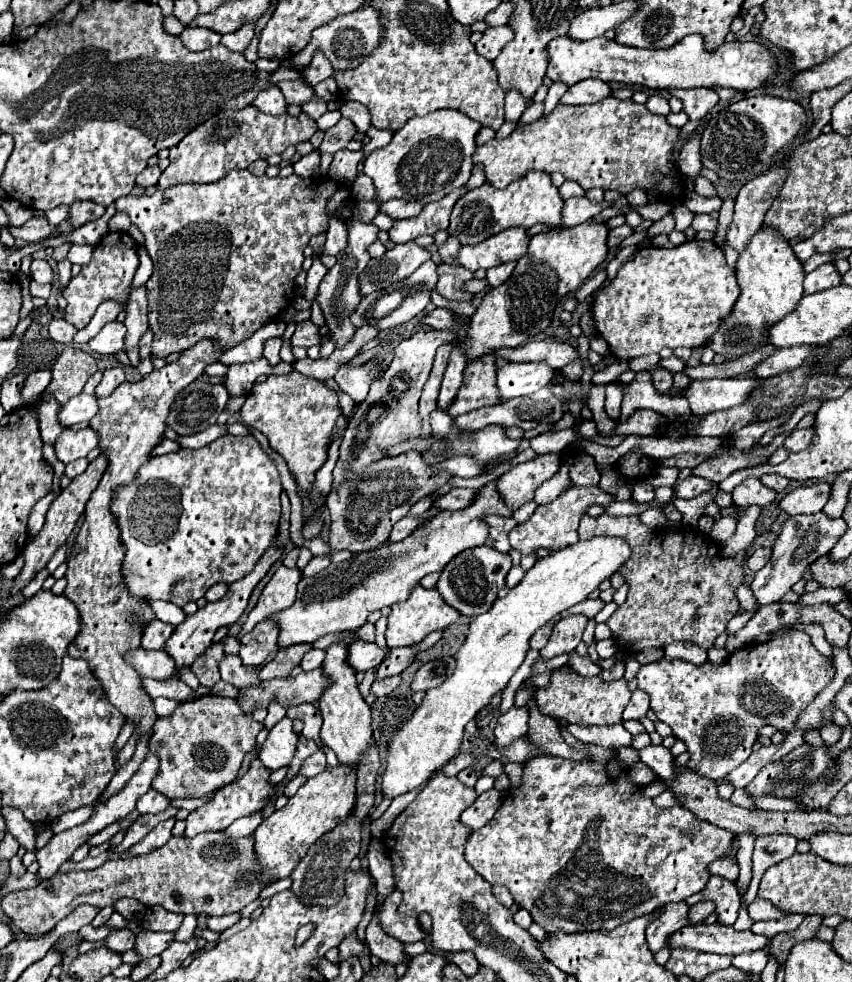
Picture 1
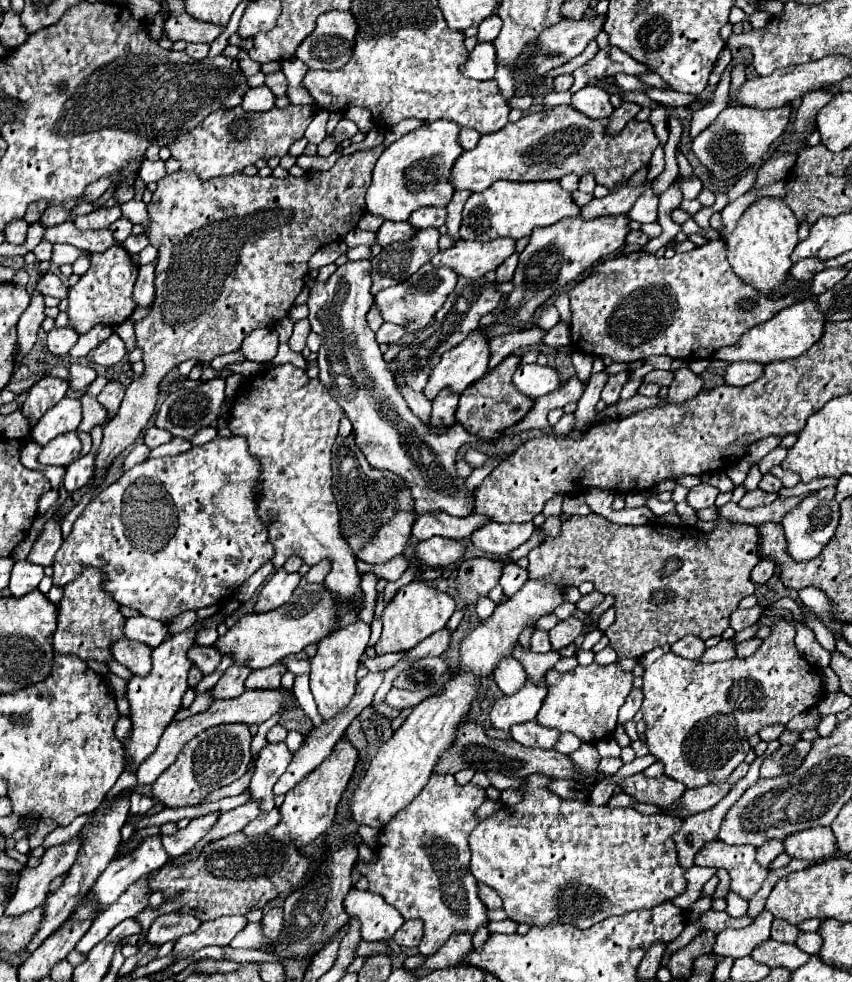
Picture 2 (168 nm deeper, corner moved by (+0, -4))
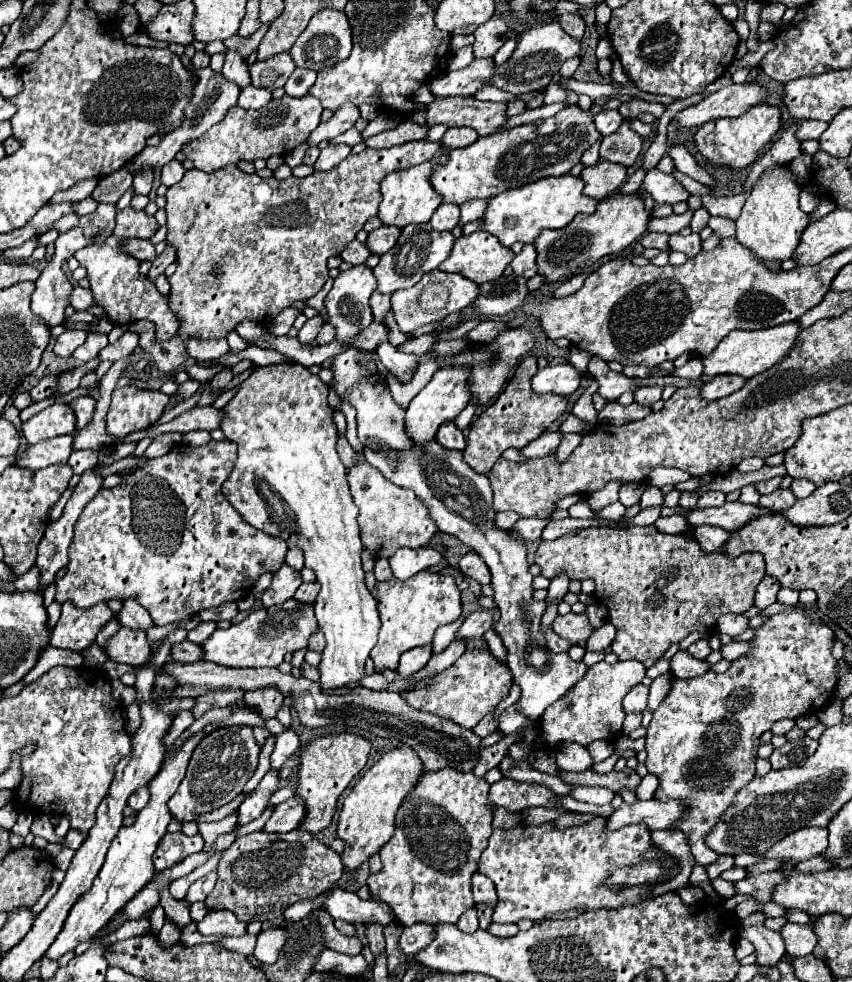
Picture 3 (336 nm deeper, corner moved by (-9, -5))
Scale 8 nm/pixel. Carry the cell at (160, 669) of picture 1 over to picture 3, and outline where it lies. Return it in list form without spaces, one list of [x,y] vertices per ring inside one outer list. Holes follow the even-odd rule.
[[[121,628],[109,642],[107,642],[107,656],[115,662],[143,666],[149,662],[151,644],[147,634],[141,630]]]

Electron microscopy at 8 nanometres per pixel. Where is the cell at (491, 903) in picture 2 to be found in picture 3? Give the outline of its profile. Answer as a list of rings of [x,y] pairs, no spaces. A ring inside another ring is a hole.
[[[473,874],[471,886],[473,886],[475,904],[485,904],[491,908],[497,906],[497,890],[489,878],[485,878],[483,874]]]

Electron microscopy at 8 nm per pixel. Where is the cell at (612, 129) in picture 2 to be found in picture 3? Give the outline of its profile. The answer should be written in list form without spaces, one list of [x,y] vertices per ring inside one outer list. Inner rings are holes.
[[[623,118],[623,124],[619,126],[617,134],[605,136],[601,140],[601,158],[609,162],[617,162],[623,166],[635,164],[639,152],[641,152],[641,138],[631,130],[633,118]]]

